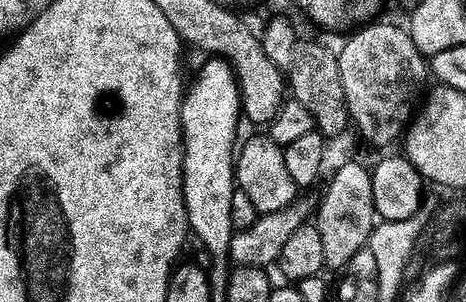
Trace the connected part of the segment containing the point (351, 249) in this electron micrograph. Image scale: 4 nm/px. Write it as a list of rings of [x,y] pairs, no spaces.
[[[347,161],[335,169],[327,181],[327,190],[319,201],[319,210],[314,210],[313,224],[321,235],[321,251],[325,255],[324,266],[328,270],[342,270],[344,265],[357,255],[371,240],[371,230],[377,224],[373,207],[373,183],[371,170],[359,161]]]

